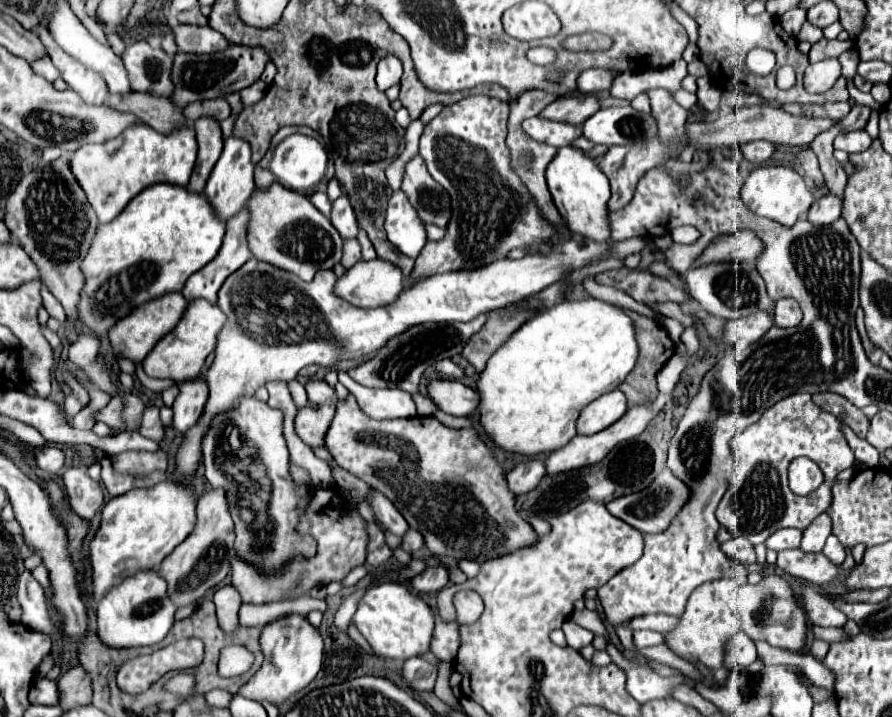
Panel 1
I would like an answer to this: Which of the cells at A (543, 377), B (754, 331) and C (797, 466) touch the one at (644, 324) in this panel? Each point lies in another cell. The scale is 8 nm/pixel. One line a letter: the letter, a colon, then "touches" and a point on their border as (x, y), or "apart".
A: touches (638, 349)
B: apart
C: apart

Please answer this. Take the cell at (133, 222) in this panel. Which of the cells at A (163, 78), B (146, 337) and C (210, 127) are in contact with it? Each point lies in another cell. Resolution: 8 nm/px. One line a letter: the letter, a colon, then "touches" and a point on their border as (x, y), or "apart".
A: apart
B: touches (140, 305)
C: touches (193, 191)

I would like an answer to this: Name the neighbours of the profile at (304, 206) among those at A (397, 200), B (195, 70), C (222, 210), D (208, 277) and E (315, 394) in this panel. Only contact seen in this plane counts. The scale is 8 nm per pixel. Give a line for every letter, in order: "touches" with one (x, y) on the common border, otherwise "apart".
A: apart
B: apart
C: touches (251, 196)
D: touches (246, 231)
E: apart

